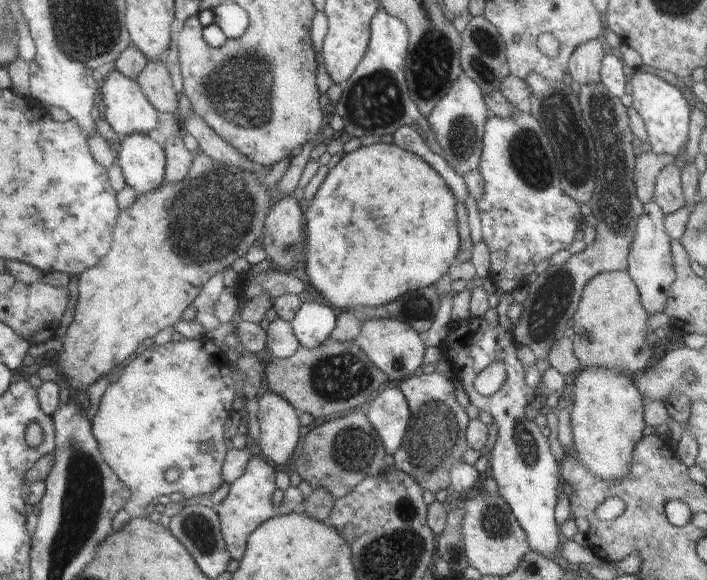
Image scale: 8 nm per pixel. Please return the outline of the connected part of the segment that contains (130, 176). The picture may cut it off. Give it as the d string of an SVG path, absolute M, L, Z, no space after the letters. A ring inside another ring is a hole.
M138 133L121 140L119 160L126 178L141 195L156 190L164 180L164 149L148 134Z

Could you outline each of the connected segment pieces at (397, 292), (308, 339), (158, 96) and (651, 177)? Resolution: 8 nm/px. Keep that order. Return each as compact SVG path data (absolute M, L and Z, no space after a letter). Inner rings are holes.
M376 143L369 146L361 146L351 153L344 153L343 158L328 171L326 178L322 181L319 189L314 193L312 200L306 205L305 212L305 237L306 237L306 268L308 269L308 280L314 288L322 294L332 307L339 308L340 311L350 310L352 306L382 306L392 302L410 292L435 285L446 270L452 267L456 260L456 252L458 252L458 233L456 232L456 211L457 204L454 194L450 192L450 188L446 186L446 182L440 178L438 172L434 172L420 156L412 154L398 147L395 143Z
M304 302L296 311L291 325L298 342L306 348L320 347L335 330L336 316L332 307L316 302Z
M164 60L149 61L135 79L155 109L160 110L160 112L178 113L178 93L174 90Z
M652 150L635 155L633 170L635 193L644 206L654 198L657 176L668 163L677 163L677 160L672 155L657 155Z

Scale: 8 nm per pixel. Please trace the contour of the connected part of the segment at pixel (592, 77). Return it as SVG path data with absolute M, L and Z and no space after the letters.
M602 39L589 40L574 48L568 66L572 80L577 81L580 86L600 82L601 60L604 55Z

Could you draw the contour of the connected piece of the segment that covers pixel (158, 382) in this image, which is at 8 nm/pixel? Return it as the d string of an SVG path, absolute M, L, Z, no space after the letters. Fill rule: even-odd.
M201 336L197 339L183 338L180 342L170 341L165 345L160 345L157 350L146 350L138 356L138 360L134 358L134 362L124 370L122 378L110 385L110 388L105 392L99 413L93 420L93 431L97 436L101 449L105 459L115 468L116 472L122 477L122 480L131 488L133 497L129 500L129 503L121 510L120 514L115 519L114 530L122 530L128 522L134 520L134 516L146 516L146 512L150 512L150 504L154 504L154 500L158 500L160 496L170 496L170 494L176 494L180 492L185 498L192 498L194 496L206 494L212 494L223 483L224 476L222 476L225 456L228 454L226 449L226 440L224 438L224 422L230 418L230 412L235 409L235 399L239 394L234 390L235 384L230 377L232 370L229 368L230 362L228 361L227 353L222 351L216 344L205 336ZM212 440L213 448L209 452L203 452L200 449L200 444ZM174 468L179 468L182 472L180 480L170 484L170 476L166 476L166 472L174 472Z

